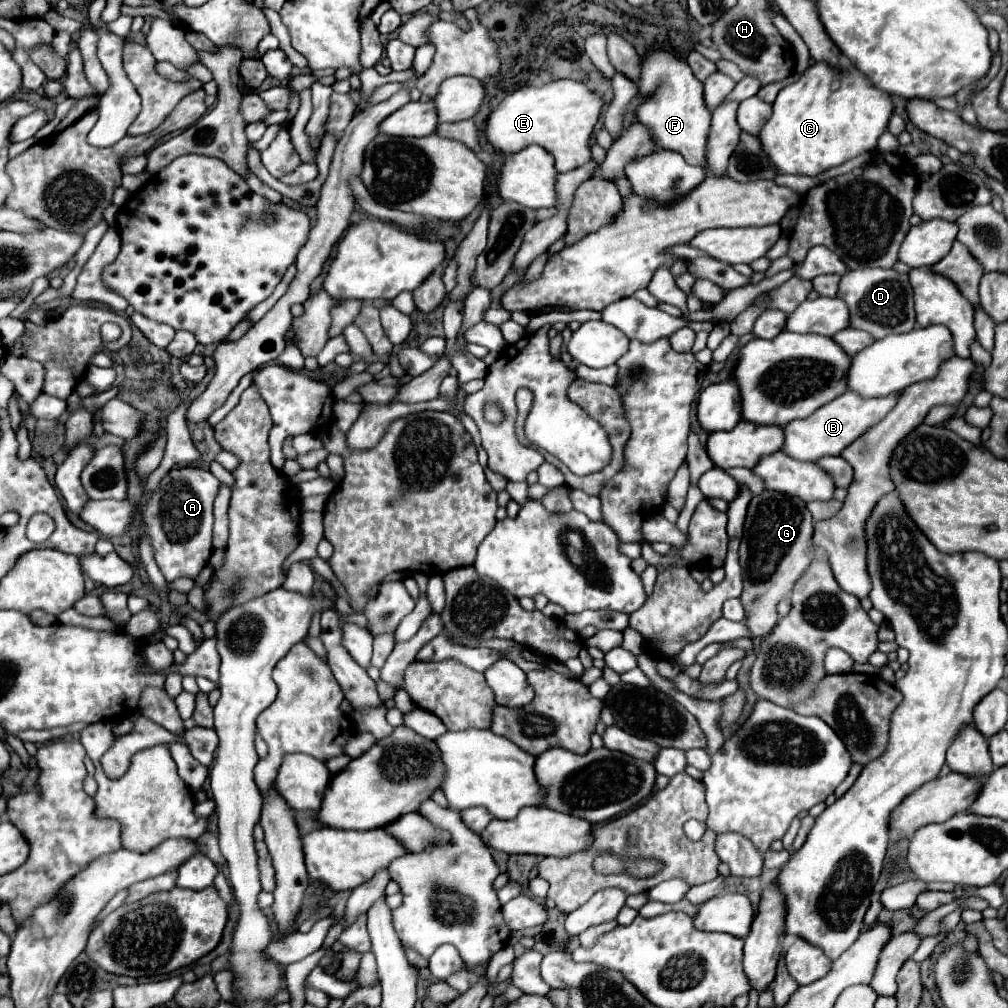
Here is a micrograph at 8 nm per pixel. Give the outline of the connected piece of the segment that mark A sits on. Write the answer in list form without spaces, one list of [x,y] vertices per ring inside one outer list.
[[[173,468],[159,484],[155,494],[151,496],[149,504],[143,512],[143,526],[141,534],[149,534],[153,538],[155,548],[155,560],[165,576],[167,582],[173,582],[177,578],[197,578],[199,572],[207,566],[211,556],[211,530],[213,530],[213,502],[217,498],[221,482],[205,468]]]

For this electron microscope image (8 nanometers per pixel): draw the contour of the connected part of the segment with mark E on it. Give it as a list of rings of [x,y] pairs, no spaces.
[[[555,80],[541,88],[519,88],[509,94],[487,120],[487,138],[503,152],[519,152],[531,144],[539,144],[555,156],[559,172],[569,172],[591,158],[591,134],[603,108],[603,96],[589,90],[577,80]]]

